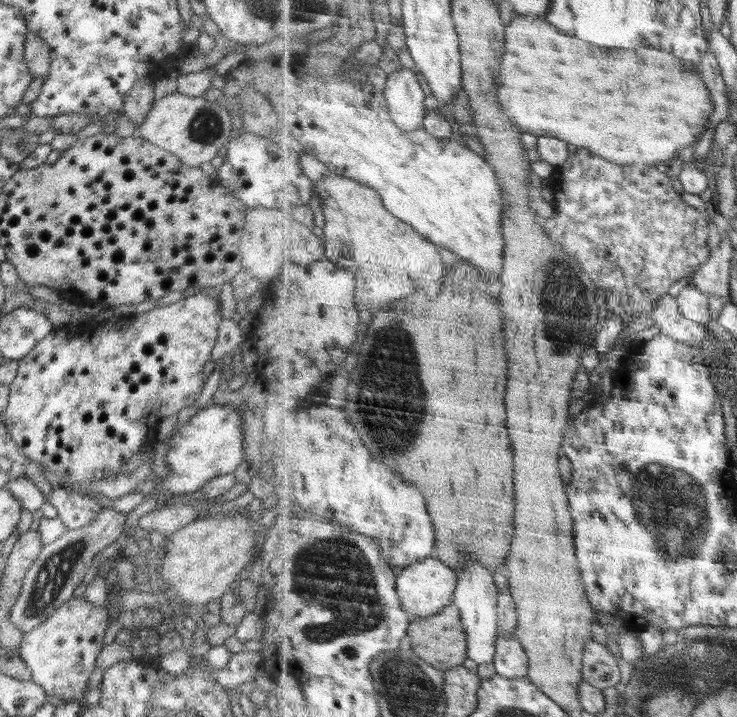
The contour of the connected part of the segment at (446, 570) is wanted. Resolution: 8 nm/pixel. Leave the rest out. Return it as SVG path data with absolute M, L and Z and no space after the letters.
M438 558L424 559L424 562L406 567L398 576L398 592L410 614L414 614L414 616L434 616L434 614L440 614L446 606L452 604L454 592L459 585L458 582L458 574L446 562L442 562Z

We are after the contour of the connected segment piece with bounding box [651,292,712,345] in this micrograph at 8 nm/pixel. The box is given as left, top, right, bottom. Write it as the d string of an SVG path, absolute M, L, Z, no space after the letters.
M675 292L662 297L651 315L661 328L661 332L673 336L676 340L694 345L701 340L712 338L706 325L682 314Z

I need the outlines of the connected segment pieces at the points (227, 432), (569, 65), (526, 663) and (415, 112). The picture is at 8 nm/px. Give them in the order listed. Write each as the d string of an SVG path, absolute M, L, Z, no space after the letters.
M214 405L200 409L190 421L178 424L172 432L166 465L169 474L158 486L162 500L180 495L199 495L204 484L216 476L234 474L244 459L244 434L241 412L230 405Z
M515 14L511 24L507 27L507 46L506 60L502 62L502 72L498 78L498 84L502 84L500 88L500 96L502 96L502 106L506 108L506 112L510 114L510 118L524 130L524 132L534 132L538 136L558 136L567 143L576 145L578 148L587 148L592 152L598 153L598 156L606 157L606 160L614 161L616 164L636 164L644 163L648 165L657 165L660 162L669 162L671 159L676 159L679 152L683 148L692 146L695 140L699 140L704 132L710 130L708 122L710 116L714 114L714 100L710 94L710 88L706 84L706 80L702 77L702 73L696 68L688 68L685 62L682 62L678 55L658 50L654 46L648 48L638 48L638 50L614 50L614 48L598 48L590 42L578 40L570 34L564 34L562 30L556 28L548 20L528 20L527 16Z
M499 632L495 666L498 675L528 677L531 658L517 635Z
M402 67L399 71L388 75L389 80L385 96L394 120L406 131L418 130L425 124L427 112L426 92L418 80L414 70Z

